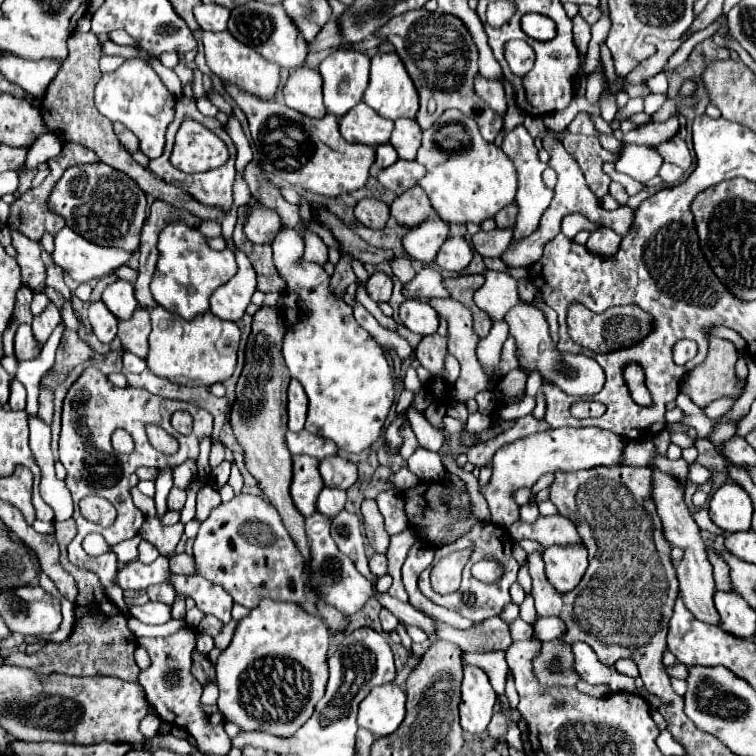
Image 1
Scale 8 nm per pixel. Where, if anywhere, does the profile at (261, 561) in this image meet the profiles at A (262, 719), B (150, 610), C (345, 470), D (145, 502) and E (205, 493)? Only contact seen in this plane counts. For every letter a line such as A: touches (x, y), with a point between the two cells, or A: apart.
A: touches (274, 600)
B: apart
C: apart
D: apart
E: touches (210, 512)

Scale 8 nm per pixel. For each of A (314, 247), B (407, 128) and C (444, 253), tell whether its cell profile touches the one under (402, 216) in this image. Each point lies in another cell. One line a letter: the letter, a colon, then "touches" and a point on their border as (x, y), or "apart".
A: apart
B: apart
C: apart

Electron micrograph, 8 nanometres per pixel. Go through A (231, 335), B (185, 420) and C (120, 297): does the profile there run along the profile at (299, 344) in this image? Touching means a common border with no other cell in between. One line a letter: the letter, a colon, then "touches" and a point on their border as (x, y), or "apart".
A: apart
B: apart
C: apart

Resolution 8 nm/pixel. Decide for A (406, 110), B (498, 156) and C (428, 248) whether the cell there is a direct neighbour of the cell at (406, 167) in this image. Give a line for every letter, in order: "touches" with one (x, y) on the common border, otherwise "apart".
A: apart
B: touches (425, 169)
C: apart

